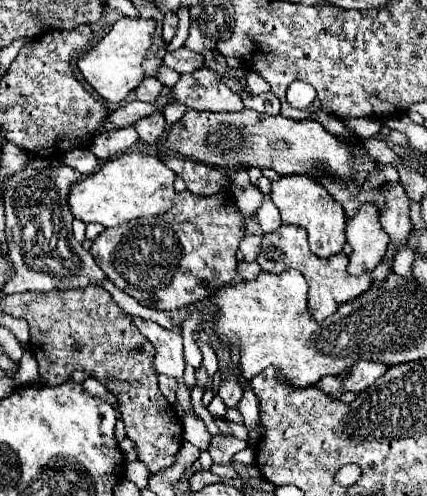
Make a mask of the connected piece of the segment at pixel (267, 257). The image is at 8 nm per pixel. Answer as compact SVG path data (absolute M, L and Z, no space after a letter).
M282 224L276 232L270 232L262 236L262 254L256 260L264 272L280 274L288 268L294 268L302 272L302 276L308 282L308 312L316 322L326 320L330 314L336 312L336 308L348 300L358 298L364 294L370 284L372 284L372 274L360 274L360 276L350 276L346 272L348 258L344 254L328 256L328 258L318 258L310 248L308 248L308 238L306 230L300 226L288 226Z

